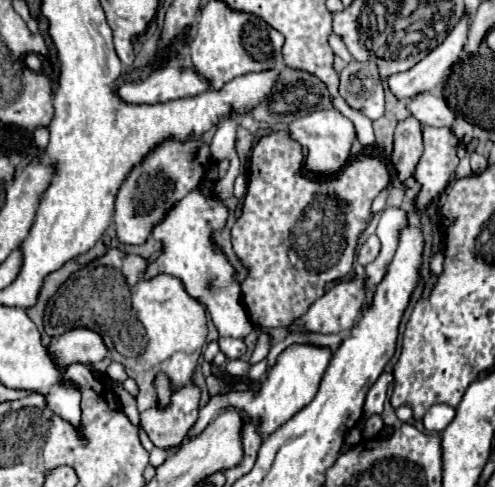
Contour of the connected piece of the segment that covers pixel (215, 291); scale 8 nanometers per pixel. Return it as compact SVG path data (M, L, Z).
M192 190L184 200L180 200L180 204L176 204L176 208L172 208L172 212L168 212L168 216L164 216L160 224L156 224L156 228L152 228L152 238L162 242L164 254L150 262L146 278L152 278L160 272L180 278L186 286L186 292L208 308L220 336L244 338L254 330L254 326L250 324L248 314L242 306L240 284L234 280L236 272L228 264L224 254L212 246L212 234L226 224L226 218L228 210L220 200Z

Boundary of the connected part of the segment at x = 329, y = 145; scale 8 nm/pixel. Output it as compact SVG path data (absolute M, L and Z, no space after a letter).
M318 110L318 112L306 114L298 120L294 120L288 130L290 130L292 138L298 140L308 150L306 164L304 164L308 174L334 176L336 172L340 172L340 168L344 168L344 164L348 164L350 150L356 140L356 128L354 128L352 120L348 120L344 114L340 114L336 110Z

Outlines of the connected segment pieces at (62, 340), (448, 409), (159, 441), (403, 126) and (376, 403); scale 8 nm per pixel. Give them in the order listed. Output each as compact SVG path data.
M84 328L70 330L58 338L56 344L48 346L48 352L52 352L52 360L60 364L60 368L68 368L70 364L94 364L106 358L108 350L102 342L102 338Z
M434 404L422 418L422 424L428 432L442 432L452 420L456 410L448 404Z
M194 382L176 390L166 410L150 408L140 414L140 424L150 436L152 444L162 450L172 450L174 442L180 442L200 412L200 386Z
M408 116L396 126L394 132L394 150L390 156L390 164L394 176L406 182L422 156L422 126L414 116Z
M384 372L380 374L380 378L374 382L374 386L368 390L366 402L364 402L364 416L372 416L372 414L382 414L384 410L384 402L386 402L386 390L388 386L394 382L394 374L392 372Z

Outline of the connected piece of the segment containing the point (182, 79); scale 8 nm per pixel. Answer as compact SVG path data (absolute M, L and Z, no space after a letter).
M164 66L142 82L120 86L118 94L130 104L156 104L196 96L206 88L210 88L208 80L204 80L194 68Z

